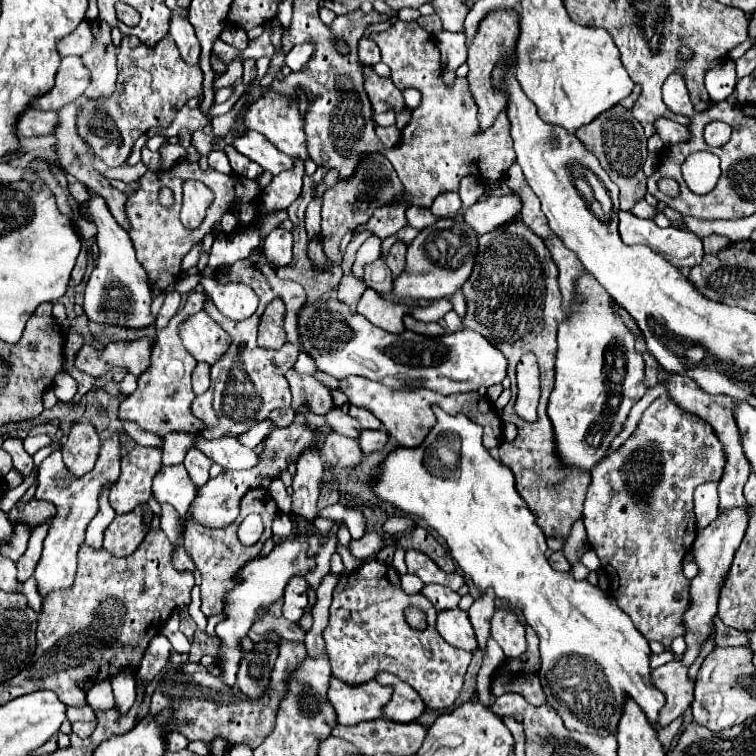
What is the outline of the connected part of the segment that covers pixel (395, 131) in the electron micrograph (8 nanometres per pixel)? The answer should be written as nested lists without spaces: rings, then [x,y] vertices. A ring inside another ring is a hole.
[[[396,125],[389,127],[377,126],[375,131],[385,149],[392,148],[401,139],[401,131],[396,127]]]

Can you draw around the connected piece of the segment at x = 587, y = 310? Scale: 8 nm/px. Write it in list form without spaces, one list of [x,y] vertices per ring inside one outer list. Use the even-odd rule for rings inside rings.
[[[583,273],[577,281],[577,303],[573,307],[573,315],[559,327],[559,347],[557,347],[557,361],[555,361],[555,391],[549,399],[549,419],[553,423],[555,433],[555,449],[559,461],[569,467],[591,471],[597,461],[609,451],[613,435],[623,431],[625,419],[631,407],[645,395],[643,385],[643,363],[635,351],[635,337],[627,327],[621,323],[619,315],[615,315],[611,297],[597,285],[597,279],[589,273]],[[611,397],[619,397],[619,403],[609,403]]]

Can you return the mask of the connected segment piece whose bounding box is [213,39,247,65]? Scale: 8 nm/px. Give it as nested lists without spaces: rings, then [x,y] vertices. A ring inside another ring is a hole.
[[[217,39],[217,41],[215,41],[215,45],[213,45],[213,55],[215,55],[217,59],[221,59],[225,65],[229,65],[231,61],[235,61],[237,57],[239,57],[241,61],[245,61],[245,59],[247,59],[241,51],[237,51],[235,47],[227,45],[223,39]]]

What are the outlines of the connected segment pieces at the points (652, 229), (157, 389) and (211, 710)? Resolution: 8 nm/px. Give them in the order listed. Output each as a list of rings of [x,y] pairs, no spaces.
[[[619,211],[619,235],[627,245],[649,245],[679,269],[691,269],[703,259],[703,243],[695,233],[675,227],[661,229],[653,219],[641,219],[629,211]]]
[[[189,293],[187,303],[181,311],[175,313],[175,317],[169,321],[169,325],[157,333],[153,351],[151,351],[151,365],[149,369],[139,375],[139,385],[137,389],[119,405],[119,417],[121,419],[131,419],[137,421],[141,427],[147,431],[163,437],[171,431],[183,431],[183,433],[201,433],[201,421],[193,417],[189,405],[193,401],[193,389],[191,389],[191,373],[197,365],[195,357],[183,349],[181,339],[179,339],[179,325],[193,313],[203,309],[205,295],[203,293]]]
[[[183,663],[183,665],[167,665],[157,681],[155,693],[151,697],[151,715],[157,715],[165,705],[173,707],[175,713],[179,713],[177,719],[191,719],[191,725],[179,727],[181,733],[193,741],[201,739],[211,743],[215,737],[229,739],[231,745],[247,743],[251,749],[255,749],[271,731],[277,719],[277,687],[279,687],[279,673],[273,673],[273,687],[269,689],[269,695],[261,701],[247,699],[239,689],[227,687],[219,677],[211,675],[201,663]]]

